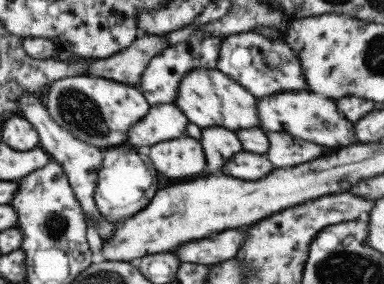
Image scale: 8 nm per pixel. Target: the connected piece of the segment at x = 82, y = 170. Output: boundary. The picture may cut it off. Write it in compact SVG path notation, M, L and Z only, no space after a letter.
M27 93L19 99L19 110L24 115L25 119L33 125L35 131L37 131L40 139L39 147L43 148L61 167L65 174L67 174L68 182L81 204L83 214L87 219L94 219L97 224L97 232L99 236L104 240L109 240L113 236L113 232L121 226L122 221L107 221L104 216L99 214L97 209L94 195L96 192L96 183L98 179L98 171L102 164L102 152L99 148L93 147L79 139L75 139L63 127L58 127L54 119L51 119L49 111L47 111L45 97L42 95L34 95L33 93Z

